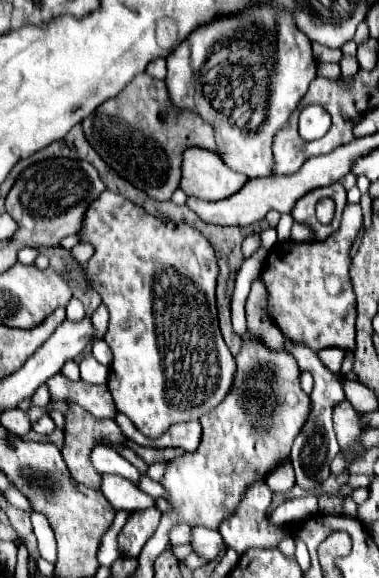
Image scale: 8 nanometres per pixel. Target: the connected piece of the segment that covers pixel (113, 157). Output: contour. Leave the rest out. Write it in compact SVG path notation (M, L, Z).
M141 72L121 90L119 96L109 98L109 102L103 102L89 118L83 120L87 142L97 150L107 166L159 202L169 200L179 186L181 156L185 148L203 146L217 152L211 124L203 122L195 114L173 114L173 110L169 110L169 122L161 122L159 114L163 110L169 110L165 82L157 80L155 92L155 80L147 72Z

